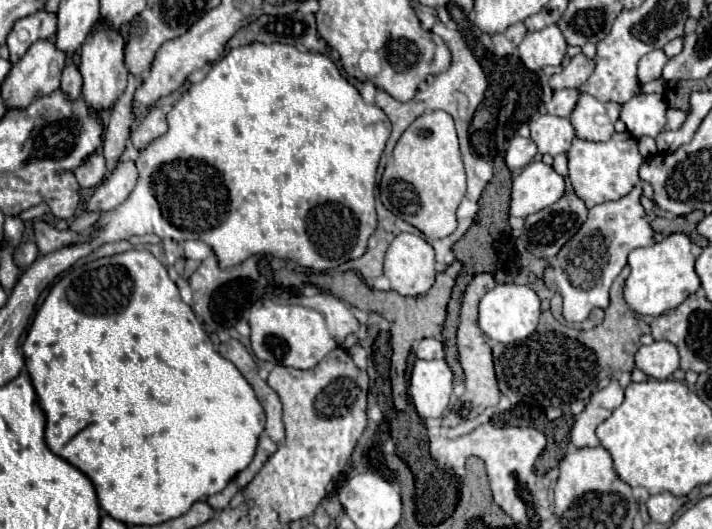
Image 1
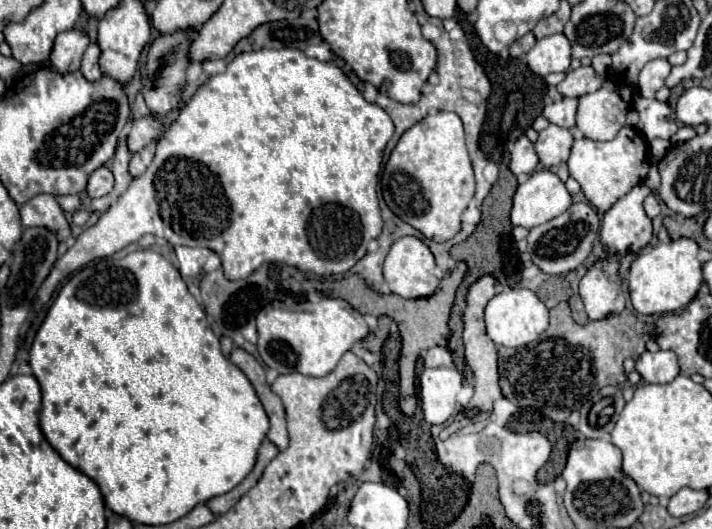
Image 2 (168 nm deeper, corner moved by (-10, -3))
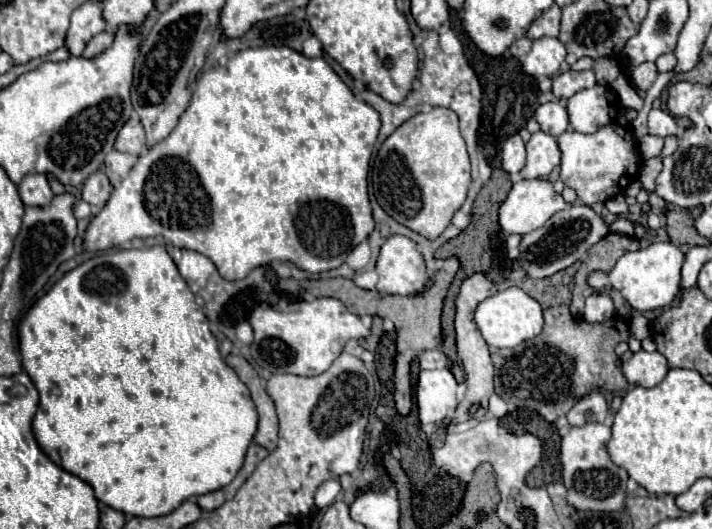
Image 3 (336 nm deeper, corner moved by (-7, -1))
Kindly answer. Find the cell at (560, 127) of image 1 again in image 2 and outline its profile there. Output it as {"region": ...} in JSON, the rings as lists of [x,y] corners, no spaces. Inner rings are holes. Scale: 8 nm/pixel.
{"region":[[[549,125],[539,133],[539,139],[535,141],[535,151],[539,155],[539,163],[545,169],[557,167],[559,163],[565,163],[573,145],[573,135],[569,129]]]}

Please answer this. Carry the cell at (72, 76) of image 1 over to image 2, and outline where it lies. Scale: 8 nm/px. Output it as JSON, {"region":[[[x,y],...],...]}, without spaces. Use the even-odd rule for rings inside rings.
{"region":[[[91,43],[83,55],[83,61],[81,61],[81,73],[89,79],[89,81],[99,81],[101,79],[101,67],[99,67],[99,45],[97,43]]]}

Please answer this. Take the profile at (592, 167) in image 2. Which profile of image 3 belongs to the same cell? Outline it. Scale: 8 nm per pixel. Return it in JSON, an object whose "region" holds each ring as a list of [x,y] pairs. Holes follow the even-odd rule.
{"region":[[[620,123],[606,125],[592,135],[584,135],[578,131],[564,131],[558,137],[558,145],[562,151],[560,163],[560,179],[564,185],[572,187],[580,201],[586,205],[606,203],[608,199],[626,191],[626,187],[638,179],[640,173],[640,155],[636,151],[636,141],[632,129]]]}

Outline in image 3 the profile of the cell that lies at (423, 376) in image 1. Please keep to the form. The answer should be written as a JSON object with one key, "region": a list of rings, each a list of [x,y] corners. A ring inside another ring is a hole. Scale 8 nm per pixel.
{"region":[[[448,360],[448,367],[444,367],[447,369],[420,369],[418,375],[416,405],[420,415],[420,427],[428,437],[436,432],[436,423],[444,419],[451,422],[455,408],[466,393],[462,366],[460,365],[459,379],[456,379],[450,366]]]}

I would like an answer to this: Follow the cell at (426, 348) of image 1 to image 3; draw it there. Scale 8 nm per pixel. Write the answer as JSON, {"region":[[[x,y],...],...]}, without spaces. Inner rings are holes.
{"region":[[[430,349],[422,351],[420,355],[420,369],[444,369],[448,367],[448,357],[442,349]]]}

